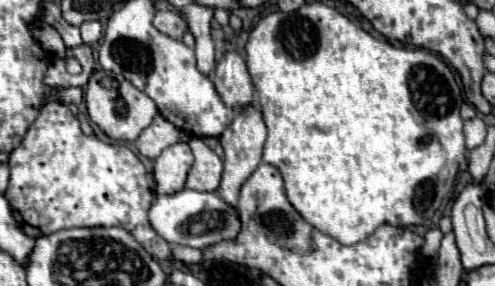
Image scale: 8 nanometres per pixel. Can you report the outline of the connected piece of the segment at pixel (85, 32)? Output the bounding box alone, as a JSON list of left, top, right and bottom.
[81,21,101,43]

